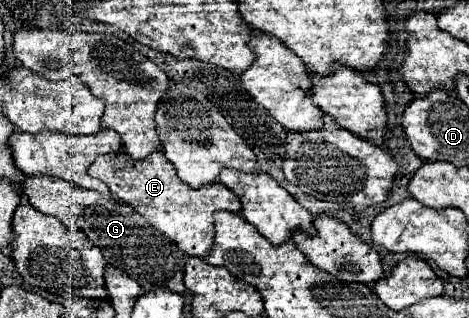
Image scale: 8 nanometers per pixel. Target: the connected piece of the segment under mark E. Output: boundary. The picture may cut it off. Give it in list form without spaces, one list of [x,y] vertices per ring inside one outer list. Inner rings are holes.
[[[155,151],[143,161],[131,161],[127,155],[103,155],[97,157],[91,165],[91,175],[101,179],[119,201],[131,205],[137,213],[141,213],[157,231],[167,235],[171,241],[177,243],[181,251],[193,257],[205,257],[215,243],[215,229],[213,229],[213,213],[215,211],[229,211],[241,213],[241,201],[221,183],[211,183],[207,187],[191,189],[189,185],[181,183],[175,173],[173,163],[165,159],[161,151]]]

